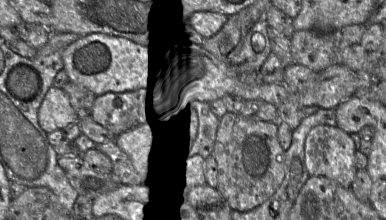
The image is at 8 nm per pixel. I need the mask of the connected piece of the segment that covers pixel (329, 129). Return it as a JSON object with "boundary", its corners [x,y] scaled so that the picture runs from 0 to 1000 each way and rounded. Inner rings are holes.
{"boundary":[[[870,573],[813,577],[790,641],[788,741],[801,805],[842,805],[909,859],[925,764],[920,645]]]}

